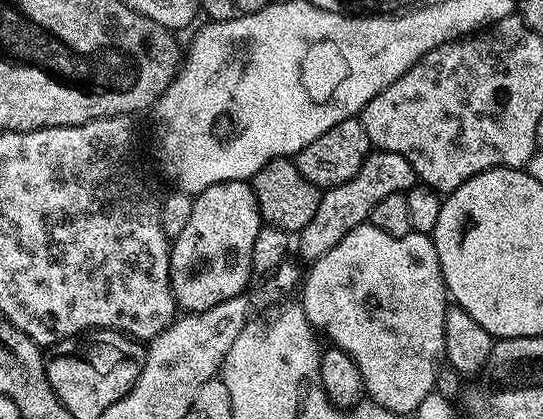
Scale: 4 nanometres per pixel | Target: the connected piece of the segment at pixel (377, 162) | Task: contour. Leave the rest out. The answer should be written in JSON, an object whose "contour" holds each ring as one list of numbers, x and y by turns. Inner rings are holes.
{"contour":[[375,149,366,157,360,172,352,176,352,180,339,186,331,186,323,193,316,208,316,216,312,216,312,220,308,220,308,224,304,224,304,228,297,235,297,251,299,248,307,260,324,256,324,252,336,248,336,244,340,244,340,240,344,240,344,236,348,236,352,228,363,225,369,219,372,208,376,208,376,204,380,204,384,196,405,194,412,187,419,185,419,182,418,174,412,168,412,164,404,160,404,156]]}

